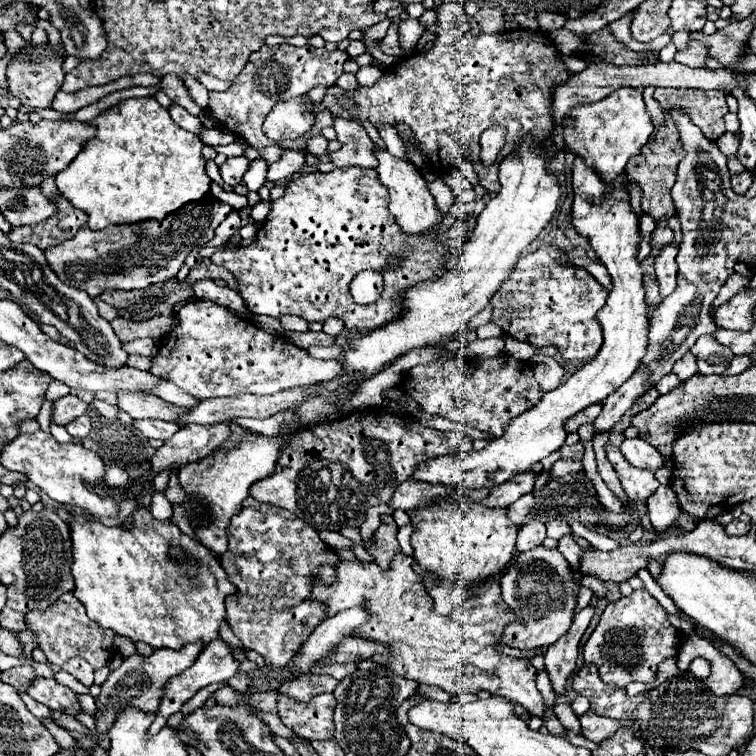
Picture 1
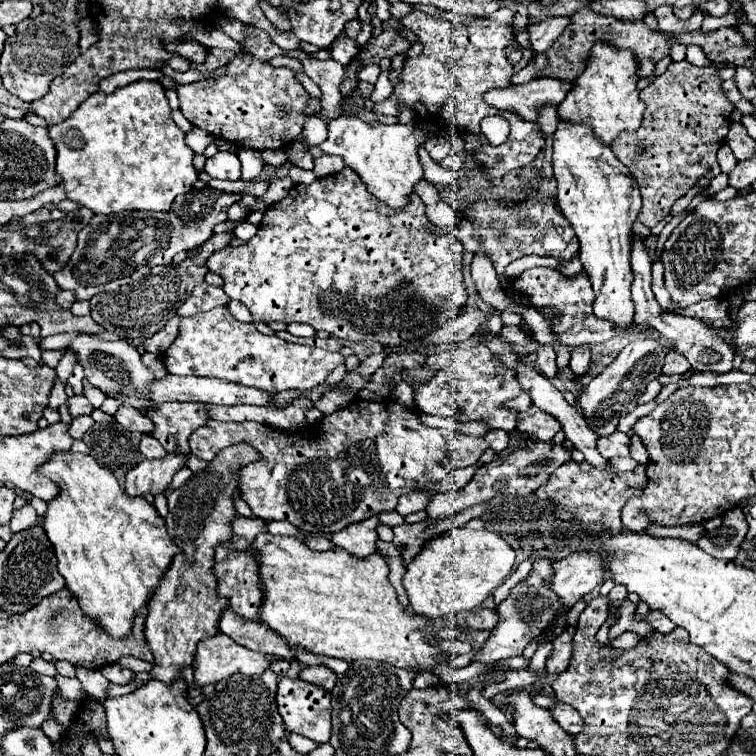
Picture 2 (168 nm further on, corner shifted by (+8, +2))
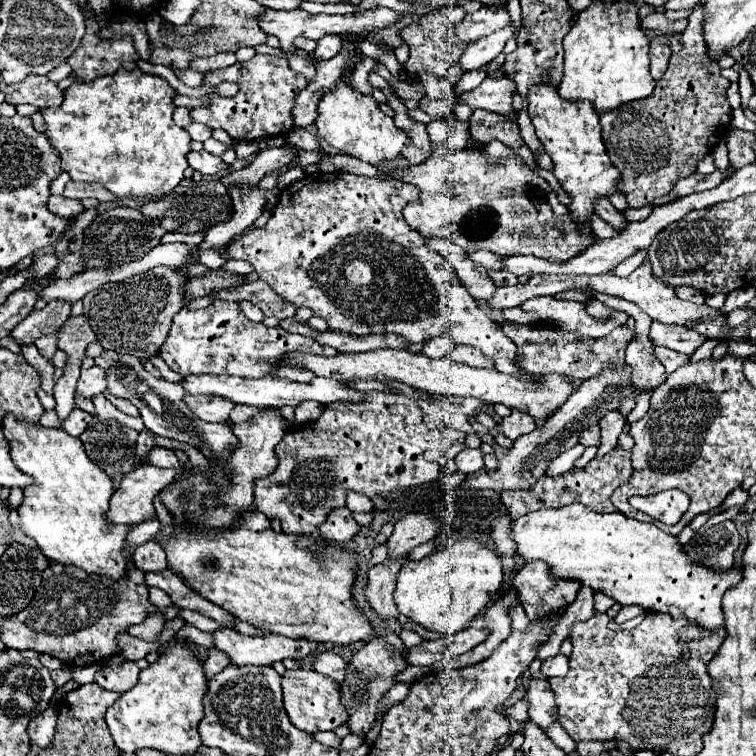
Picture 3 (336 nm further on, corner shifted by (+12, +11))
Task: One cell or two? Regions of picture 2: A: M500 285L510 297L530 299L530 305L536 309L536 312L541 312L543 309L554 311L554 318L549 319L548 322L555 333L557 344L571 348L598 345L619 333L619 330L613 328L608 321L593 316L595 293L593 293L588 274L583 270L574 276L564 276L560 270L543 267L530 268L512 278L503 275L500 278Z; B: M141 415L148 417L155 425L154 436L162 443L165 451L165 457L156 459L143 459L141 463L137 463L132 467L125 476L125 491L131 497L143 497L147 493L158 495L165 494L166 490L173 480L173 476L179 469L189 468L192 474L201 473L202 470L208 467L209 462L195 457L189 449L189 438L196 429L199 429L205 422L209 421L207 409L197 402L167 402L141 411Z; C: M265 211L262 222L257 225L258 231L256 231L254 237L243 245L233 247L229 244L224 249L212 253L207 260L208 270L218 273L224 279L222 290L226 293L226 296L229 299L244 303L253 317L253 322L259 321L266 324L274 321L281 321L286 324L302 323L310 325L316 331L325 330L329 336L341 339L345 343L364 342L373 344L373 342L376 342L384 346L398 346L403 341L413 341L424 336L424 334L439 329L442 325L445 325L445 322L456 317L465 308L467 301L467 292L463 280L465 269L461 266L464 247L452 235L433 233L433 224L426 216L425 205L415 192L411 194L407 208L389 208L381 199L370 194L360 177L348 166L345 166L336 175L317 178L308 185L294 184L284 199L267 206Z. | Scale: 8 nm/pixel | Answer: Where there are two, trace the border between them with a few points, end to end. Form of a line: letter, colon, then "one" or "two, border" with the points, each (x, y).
A: one
B: two, border (167, 452), (185, 453), (188, 456), (188, 467)
C: one

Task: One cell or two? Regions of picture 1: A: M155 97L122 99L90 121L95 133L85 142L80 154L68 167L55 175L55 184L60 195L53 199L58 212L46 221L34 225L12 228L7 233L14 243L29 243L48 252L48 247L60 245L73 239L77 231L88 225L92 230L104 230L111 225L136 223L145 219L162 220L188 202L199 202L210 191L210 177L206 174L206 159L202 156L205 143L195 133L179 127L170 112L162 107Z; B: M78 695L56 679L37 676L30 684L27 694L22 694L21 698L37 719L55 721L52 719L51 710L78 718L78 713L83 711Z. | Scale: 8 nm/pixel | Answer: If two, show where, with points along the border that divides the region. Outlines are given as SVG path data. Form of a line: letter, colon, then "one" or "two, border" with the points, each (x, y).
A: two, border (60, 194), (87, 215), (87, 224)
B: two, border (27, 694), (45, 704), (50, 710)

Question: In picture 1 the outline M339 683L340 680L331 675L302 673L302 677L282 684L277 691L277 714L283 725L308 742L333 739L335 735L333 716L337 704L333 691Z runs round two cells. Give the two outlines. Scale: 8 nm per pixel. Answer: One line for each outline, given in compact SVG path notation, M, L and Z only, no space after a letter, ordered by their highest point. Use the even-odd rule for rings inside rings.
M302 673L302 677L294 678L292 682L285 682L278 689L279 694L297 699L297 702L308 702L316 695L333 693L340 683L331 675Z
M333 693L316 695L308 702L277 694L277 714L283 725L308 742L334 738L336 704Z

